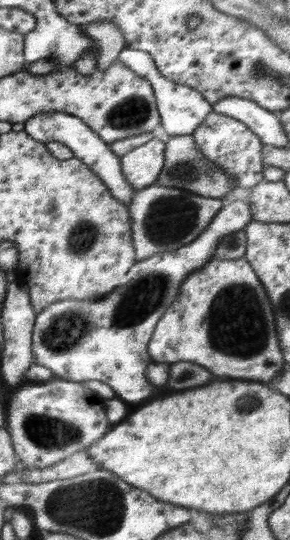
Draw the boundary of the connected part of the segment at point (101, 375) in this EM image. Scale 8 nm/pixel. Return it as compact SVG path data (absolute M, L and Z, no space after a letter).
M235 200L221 208L221 210L214 216L214 219L198 234L198 237L195 241L188 243L186 246L182 246L180 249L176 249L174 251L168 251L166 253L157 253L152 257L147 257L142 261L137 261L127 272L124 277L122 277L121 282L118 284L118 287L113 291L105 295L104 297L99 297L95 300L82 300L78 301L75 299L65 299L60 301L55 301L50 305L47 305L44 309L41 309L39 314L36 314L36 319L34 320L33 332L31 337L31 350L33 351L33 361L40 365L45 365L48 369L51 369L51 372L56 375L56 378L60 377L60 379L65 379L68 381L75 381L87 383L90 380L96 379L101 381L102 383L106 383L106 385L110 385L112 389L115 391L116 397L122 399L124 402L128 403L146 403L149 400L152 400L153 397L157 397L158 393L160 393L160 389L158 386L150 384L146 375L144 374L144 370L150 363L153 363L152 358L148 353L148 344L153 336L156 324L160 321L160 318L164 315L164 312L169 309L172 302L176 299L176 296L179 292L179 287L181 287L182 282L195 270L199 267L204 267L214 255L216 251L216 246L220 244L220 241L223 237L229 235L229 233L234 233L235 231L241 231L244 229L251 221L253 220L253 213L250 209L250 204L241 200Z

